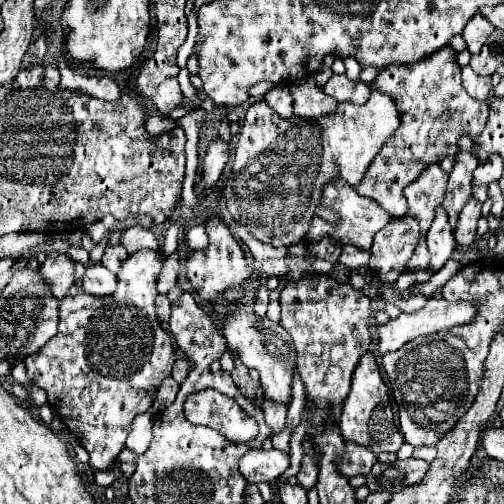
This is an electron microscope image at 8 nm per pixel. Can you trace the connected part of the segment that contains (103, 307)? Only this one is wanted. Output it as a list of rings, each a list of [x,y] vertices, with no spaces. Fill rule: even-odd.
[[[139,249],[129,255],[121,271],[117,273],[117,291],[111,297],[93,297],[79,287],[69,289],[59,305],[59,331],[51,337],[41,351],[25,359],[25,369],[29,379],[47,391],[47,403],[63,419],[63,423],[77,435],[81,445],[89,451],[91,467],[107,471],[117,459],[119,451],[125,447],[125,439],[131,431],[133,419],[145,413],[155,391],[165,377],[171,375],[173,367],[173,339],[161,327],[155,315],[157,297],[157,275],[161,273],[165,257],[161,251]]]

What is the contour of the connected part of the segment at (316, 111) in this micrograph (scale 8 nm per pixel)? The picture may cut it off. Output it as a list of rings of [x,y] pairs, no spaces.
[[[313,77],[301,79],[291,85],[291,95],[295,99],[295,115],[313,119],[321,115],[329,115],[337,109],[337,101],[325,95]]]

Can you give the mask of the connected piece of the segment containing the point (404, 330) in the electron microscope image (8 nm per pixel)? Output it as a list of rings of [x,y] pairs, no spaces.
[[[431,297],[425,303],[425,309],[419,309],[417,313],[401,313],[397,319],[389,319],[387,325],[381,325],[377,329],[379,353],[397,351],[401,345],[409,343],[411,339],[415,339],[419,335],[431,335],[437,331],[445,331],[449,327],[453,329],[457,325],[465,325],[465,323],[473,321],[473,315],[477,315],[477,301],[447,301],[443,297],[439,297],[439,299]]]

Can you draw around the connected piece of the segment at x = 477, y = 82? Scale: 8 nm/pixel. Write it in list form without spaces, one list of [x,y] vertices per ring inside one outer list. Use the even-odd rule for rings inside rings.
[[[467,65],[467,67],[463,67],[463,87],[473,99],[485,101],[491,91],[491,77],[489,75],[481,77]]]

